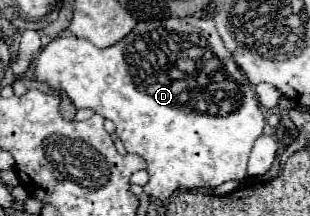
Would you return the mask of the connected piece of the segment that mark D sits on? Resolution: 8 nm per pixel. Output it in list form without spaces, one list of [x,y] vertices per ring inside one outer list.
[[[188,16],[188,18],[166,18],[166,20],[138,22],[126,38],[122,38],[120,42],[116,42],[114,46],[108,46],[108,48],[96,48],[92,42],[88,42],[84,38],[62,36],[62,38],[52,40],[46,48],[40,50],[40,54],[36,56],[36,62],[34,62],[34,74],[36,74],[36,80],[42,80],[42,82],[50,84],[52,90],[66,92],[68,98],[76,104],[76,108],[92,108],[94,112],[102,114],[104,118],[110,118],[116,124],[116,134],[124,142],[124,148],[130,154],[138,154],[148,162],[146,170],[150,174],[150,180],[144,186],[144,192],[152,198],[158,198],[158,200],[168,200],[170,194],[180,190],[180,188],[216,188],[216,186],[220,186],[222,182],[228,182],[228,180],[236,180],[236,182],[244,180],[248,176],[246,166],[248,166],[250,150],[252,150],[256,138],[260,138],[260,134],[264,132],[264,126],[266,126],[266,118],[264,118],[264,112],[260,108],[254,86],[248,82],[246,74],[236,66],[232,54],[226,50],[224,42],[222,42],[216,26],[214,26],[214,20],[210,20],[210,18]]]

